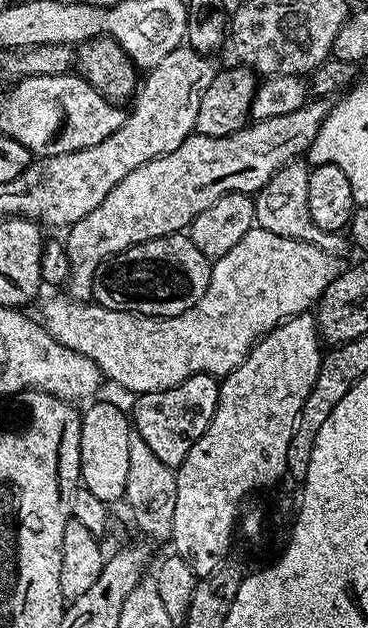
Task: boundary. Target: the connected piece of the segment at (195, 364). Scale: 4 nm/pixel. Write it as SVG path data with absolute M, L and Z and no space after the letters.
M254 227L246 235L242 235L242 239L238 239L238 243L231 251L226 251L226 255L215 258L212 261L212 274L210 275L210 283L206 287L206 295L202 295L202 299L198 299L198 303L194 303L194 307L190 307L182 315L177 317L144 317L140 313L123 313L122 311L114 311L107 309L101 305L93 303L91 300L76 301L70 296L61 295L61 297L52 297L44 306L41 307L39 316L42 318L42 324L48 333L58 339L58 343L62 343L66 347L70 347L74 351L78 351L82 355L86 355L91 361L99 367L101 374L105 378L108 377L116 385L121 385L124 389L129 389L132 395L142 393L153 393L154 391L162 391L174 387L178 383L182 383L186 379L190 379L199 373L210 373L217 379L223 379L228 376L230 371L234 371L244 362L248 352L252 350L253 345L264 334L275 329L276 326L287 321L290 317L296 317L300 313L307 313L319 302L320 296L326 291L326 287L330 287L330 283L335 277L339 277L342 272L341 258L334 253L328 253L322 247L318 247L314 243L306 243L298 239L290 239L282 235L274 235L274 231L266 231L265 229Z

